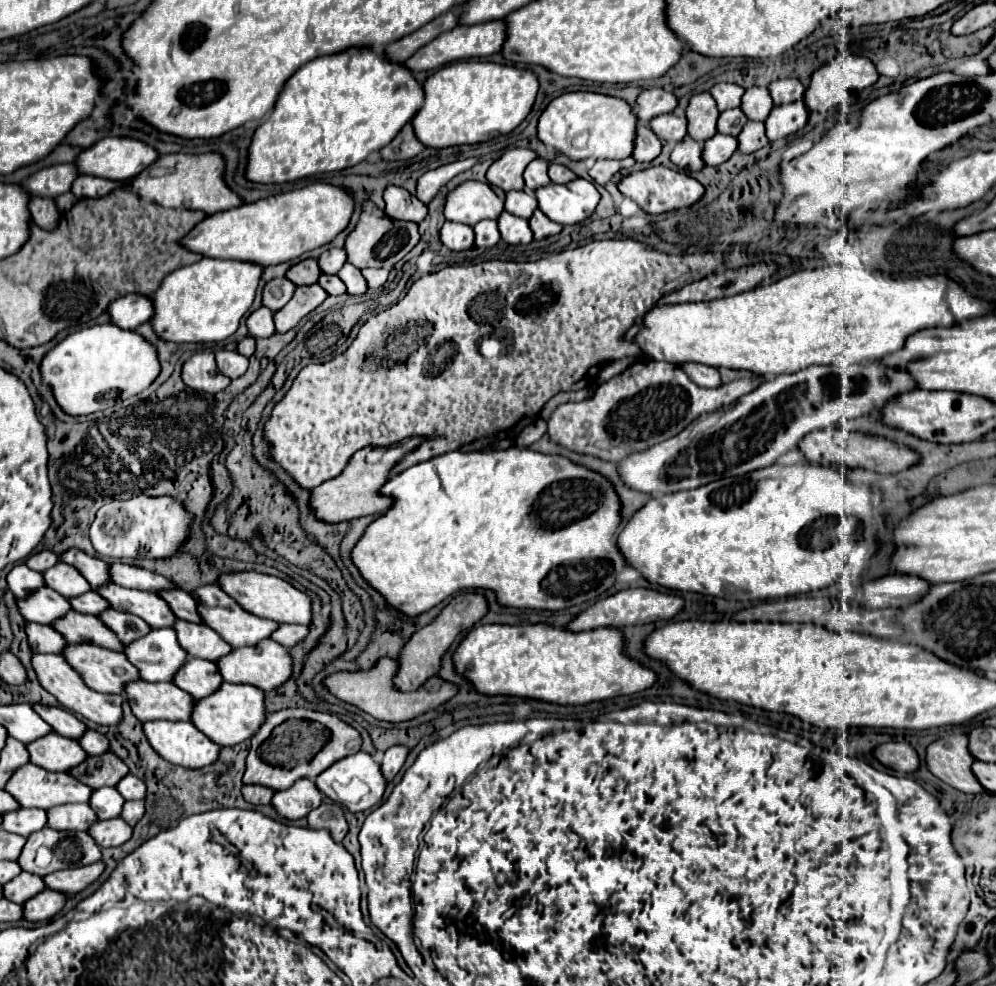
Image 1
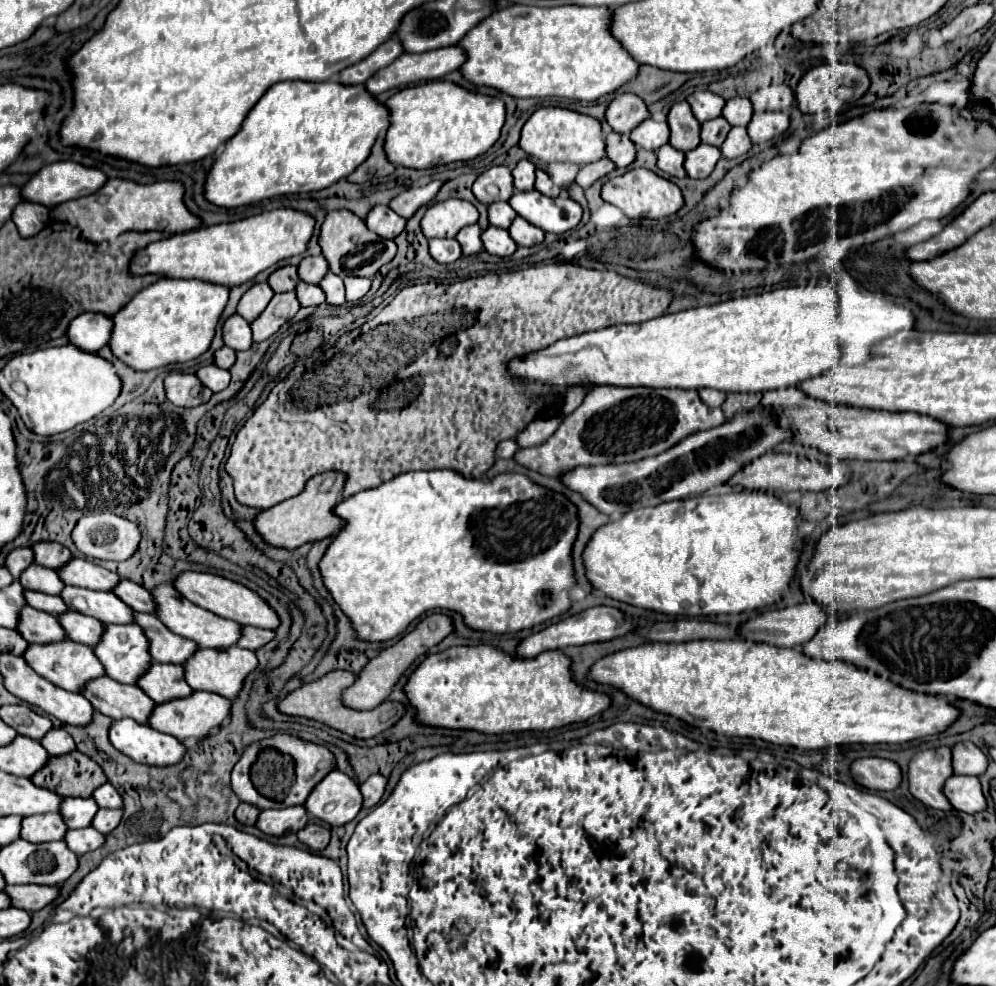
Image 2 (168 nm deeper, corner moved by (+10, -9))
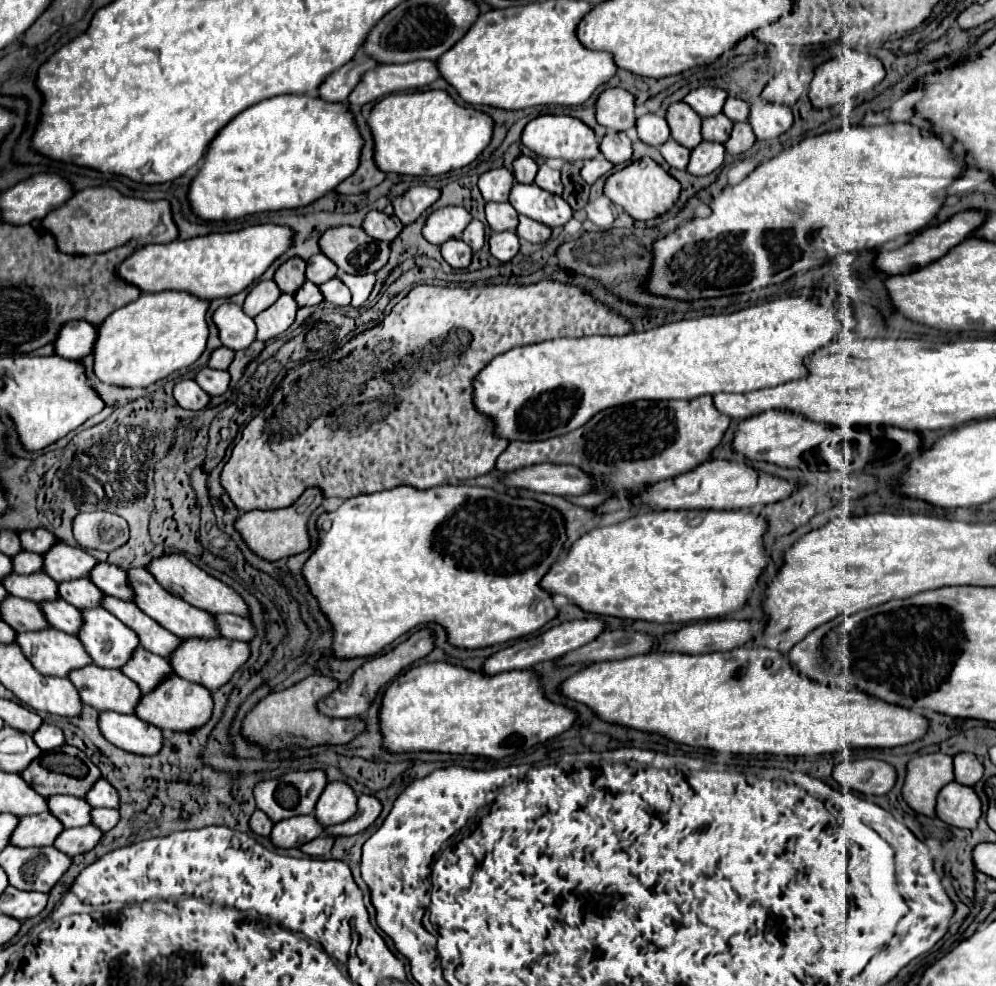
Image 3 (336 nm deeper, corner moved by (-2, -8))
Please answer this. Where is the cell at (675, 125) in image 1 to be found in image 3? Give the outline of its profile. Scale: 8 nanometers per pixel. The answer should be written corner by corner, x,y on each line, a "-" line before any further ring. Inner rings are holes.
646,114
640,116
636,122
638,138
650,146
660,148
668,138
670,138
670,126
662,116
656,114

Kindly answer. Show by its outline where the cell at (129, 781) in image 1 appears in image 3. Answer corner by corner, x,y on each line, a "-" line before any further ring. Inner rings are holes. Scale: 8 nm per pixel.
100,778
94,786
92,792
88,792
88,804
92,804
94,808
118,808
120,806
120,796
118,790
112,788
112,784
104,778

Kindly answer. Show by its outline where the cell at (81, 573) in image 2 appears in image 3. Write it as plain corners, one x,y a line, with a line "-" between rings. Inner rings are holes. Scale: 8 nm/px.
58,542
56,548
52,548
48,556
44,556
46,574
52,576
56,582
90,578
90,572
96,564
98,562
94,556
90,556
82,548
68,546
64,542

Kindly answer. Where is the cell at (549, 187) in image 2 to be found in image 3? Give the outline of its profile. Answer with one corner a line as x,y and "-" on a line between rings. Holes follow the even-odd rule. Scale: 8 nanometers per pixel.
542,164
540,166
540,170
538,170
538,176
536,176
536,180
534,180
542,190
546,190
546,192
550,192
550,194
562,194
564,192
564,186
562,186
562,182
560,182
560,172
558,170
554,170
554,168
550,168
550,166
546,166
546,164

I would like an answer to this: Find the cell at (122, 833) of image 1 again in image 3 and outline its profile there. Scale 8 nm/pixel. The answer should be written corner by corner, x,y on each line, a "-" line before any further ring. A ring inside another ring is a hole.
88,824
88,826
80,826
80,828
62,830
60,836
56,838
54,846
60,848
68,856
78,856
78,854
90,852
98,844
100,836
102,836
100,828
96,828
94,824

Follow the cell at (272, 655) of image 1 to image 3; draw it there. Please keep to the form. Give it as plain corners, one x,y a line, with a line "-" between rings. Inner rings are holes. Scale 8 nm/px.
188,638
184,640
184,644
172,654
170,664
172,668
176,668
176,674
184,680
196,682
206,686
208,690
218,690
220,686
228,684
230,678
234,676
234,672
246,664
250,658
250,644
248,642
238,642
238,640
228,640
228,638
214,638
214,640
206,640
206,638

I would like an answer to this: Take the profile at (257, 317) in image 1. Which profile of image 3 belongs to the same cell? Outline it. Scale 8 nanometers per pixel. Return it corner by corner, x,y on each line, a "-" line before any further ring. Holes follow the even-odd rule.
222,304
214,312
214,322
220,330
220,340
226,348
246,350
256,340
256,324
236,304

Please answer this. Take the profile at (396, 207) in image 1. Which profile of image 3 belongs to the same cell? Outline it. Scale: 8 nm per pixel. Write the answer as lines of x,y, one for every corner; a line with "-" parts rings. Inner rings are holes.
380,210
368,212
362,226
366,228
368,236
384,242
392,242
404,230
404,224
400,224
396,216
388,216
386,212
380,212

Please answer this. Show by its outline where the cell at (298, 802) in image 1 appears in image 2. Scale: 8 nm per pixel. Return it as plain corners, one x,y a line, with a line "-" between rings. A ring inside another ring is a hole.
286,807
286,809
268,809
258,817
256,827
272,837
280,837
284,833
298,833
308,825
308,813
304,807

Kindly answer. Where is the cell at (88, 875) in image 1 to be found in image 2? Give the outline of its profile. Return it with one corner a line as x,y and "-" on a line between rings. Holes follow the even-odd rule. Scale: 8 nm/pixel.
6,885
4,893
8,893
12,907
24,909
28,913
40,911
50,901
58,897
58,887
44,887
44,885

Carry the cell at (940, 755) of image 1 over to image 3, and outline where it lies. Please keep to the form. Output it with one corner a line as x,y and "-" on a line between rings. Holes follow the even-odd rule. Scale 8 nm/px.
934,752
922,754
908,762
908,774
904,780
902,796
920,814
936,816
938,792
954,780
952,756

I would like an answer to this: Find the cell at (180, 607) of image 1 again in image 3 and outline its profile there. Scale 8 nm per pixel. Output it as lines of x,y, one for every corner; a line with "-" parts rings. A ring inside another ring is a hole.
100,562
92,570
90,580
108,596
116,596
116,598
126,600
126,602
134,600
134,590
128,584
128,574
126,574
126,570
122,570
118,566

